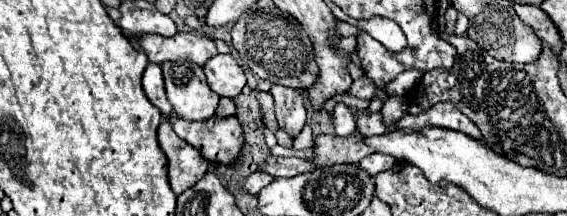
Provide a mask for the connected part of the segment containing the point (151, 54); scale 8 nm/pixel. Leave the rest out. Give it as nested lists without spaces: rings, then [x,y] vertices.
[[[176,34],[168,40],[160,36],[144,36],[144,40],[138,40],[138,46],[146,52],[148,60],[156,64],[166,60],[192,60],[198,66],[204,66],[208,58],[218,54],[214,40],[196,34]]]

